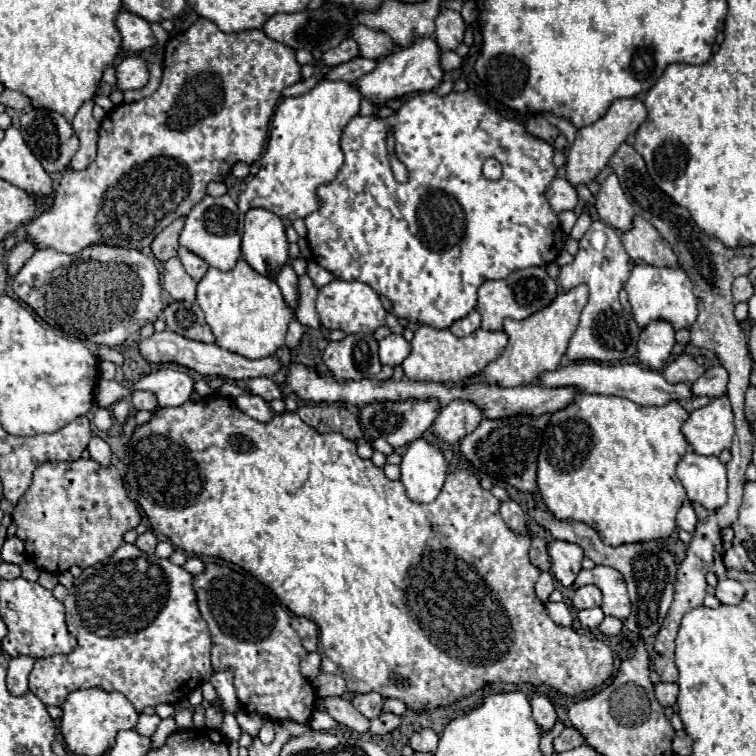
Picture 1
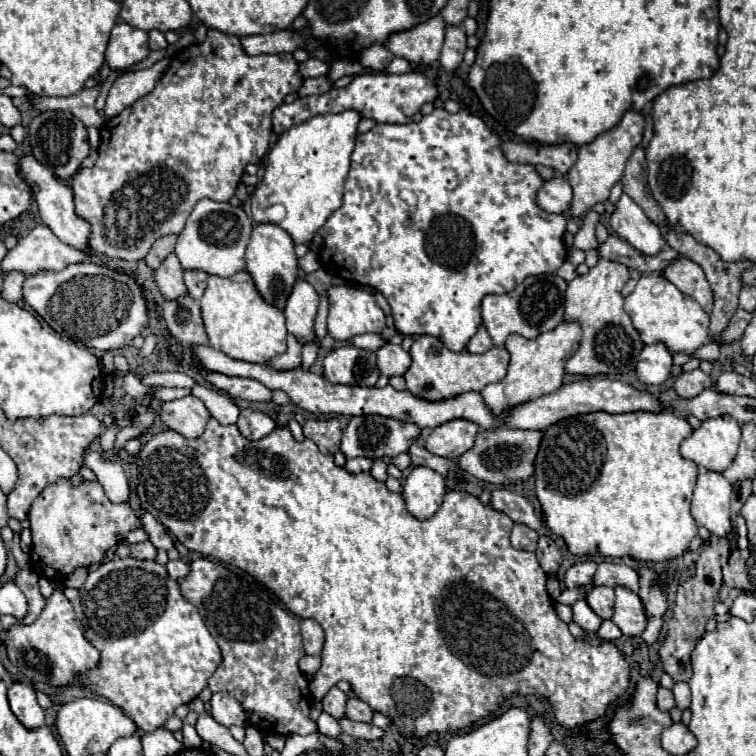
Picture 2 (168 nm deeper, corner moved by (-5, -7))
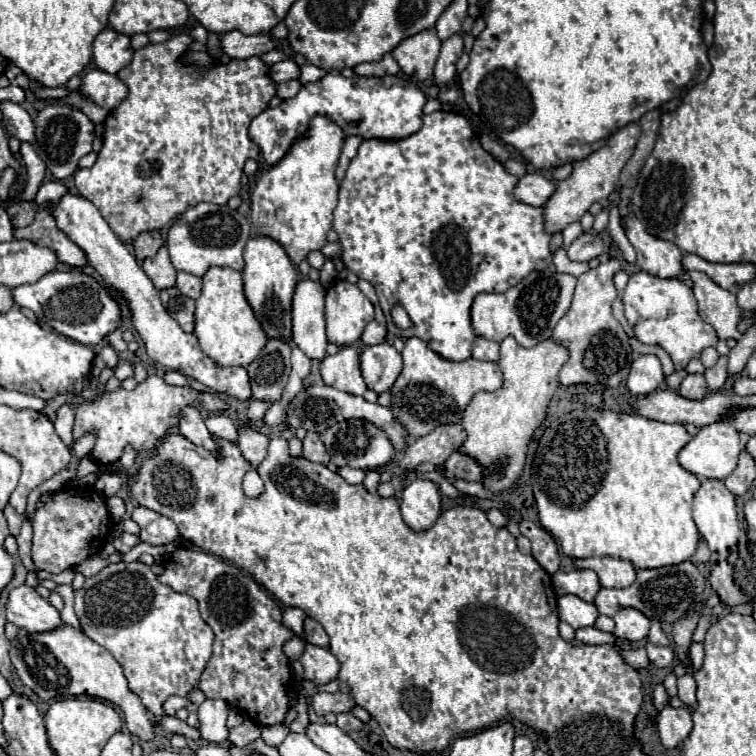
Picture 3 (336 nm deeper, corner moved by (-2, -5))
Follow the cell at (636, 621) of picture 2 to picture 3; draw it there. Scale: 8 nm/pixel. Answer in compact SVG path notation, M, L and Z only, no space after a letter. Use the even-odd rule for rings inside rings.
M624 607L614 615L614 621L616 621L614 635L618 639L642 641L644 637L648 637L648 617L644 617L644 613L640 613L638 609Z

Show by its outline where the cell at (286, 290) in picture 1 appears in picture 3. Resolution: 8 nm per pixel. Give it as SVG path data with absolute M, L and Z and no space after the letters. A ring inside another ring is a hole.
M304 279L296 285L292 299L292 341L310 359L326 357L324 295L326 289L318 281Z

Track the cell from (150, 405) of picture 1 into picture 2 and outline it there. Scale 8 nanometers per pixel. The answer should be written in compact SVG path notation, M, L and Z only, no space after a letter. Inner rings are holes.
M187 395L183 399L163 403L159 417L169 429L181 433L187 439L197 439L199 435L203 435L211 415L201 399Z

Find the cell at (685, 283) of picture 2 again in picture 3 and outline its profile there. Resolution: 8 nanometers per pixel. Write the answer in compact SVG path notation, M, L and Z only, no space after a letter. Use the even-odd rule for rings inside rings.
M690 271L688 277L700 317L716 329L720 339L740 339L742 335L736 331L736 325L740 323L742 309L736 303L736 295L716 285L706 273Z

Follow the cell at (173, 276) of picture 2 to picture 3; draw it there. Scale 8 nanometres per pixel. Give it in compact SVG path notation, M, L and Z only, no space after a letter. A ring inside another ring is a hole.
M162 247L154 257L144 259L142 269L152 279L156 289L168 289L176 285L176 269L168 257L168 247Z

